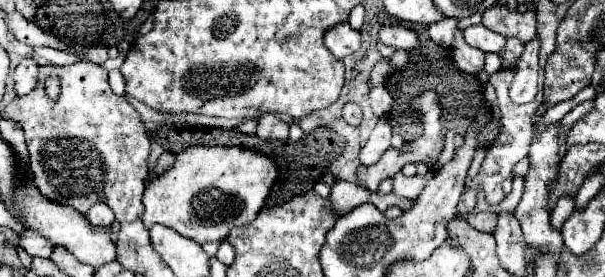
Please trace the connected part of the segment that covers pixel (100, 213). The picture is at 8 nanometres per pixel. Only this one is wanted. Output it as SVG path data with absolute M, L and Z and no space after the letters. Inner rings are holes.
M94 204L88 214L86 214L86 220L90 222L90 226L94 228L112 228L114 224L114 212L110 208L106 208L106 204Z

